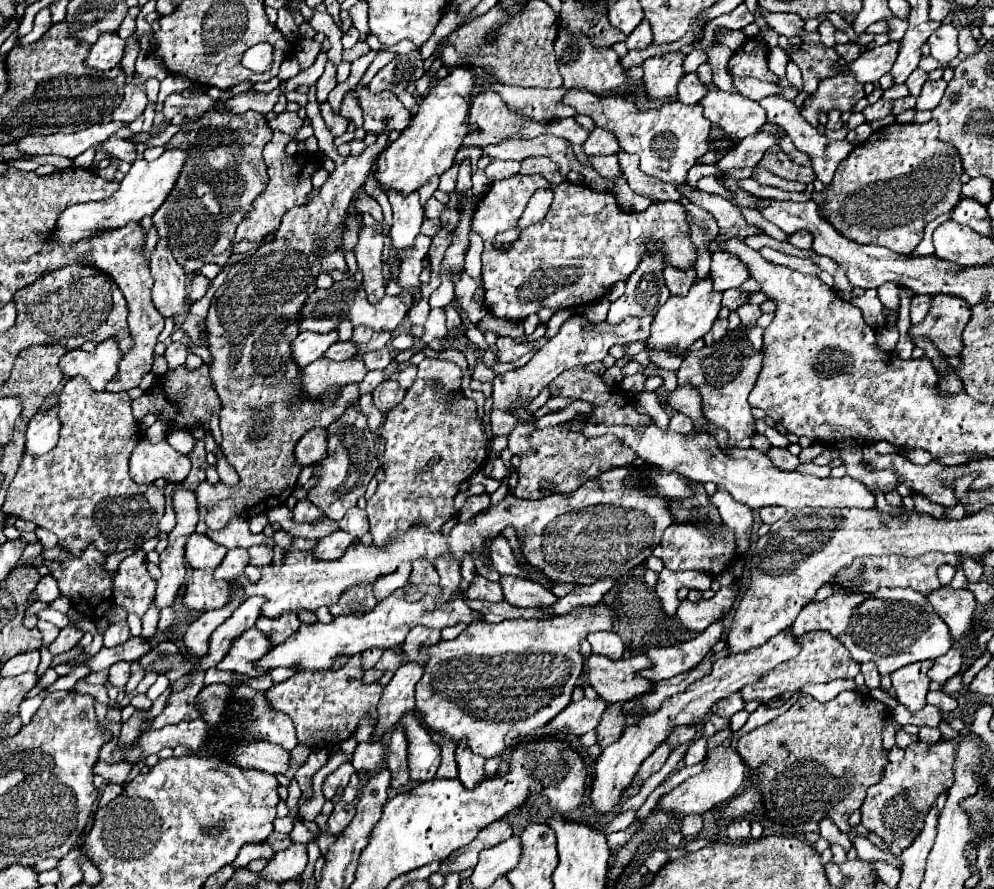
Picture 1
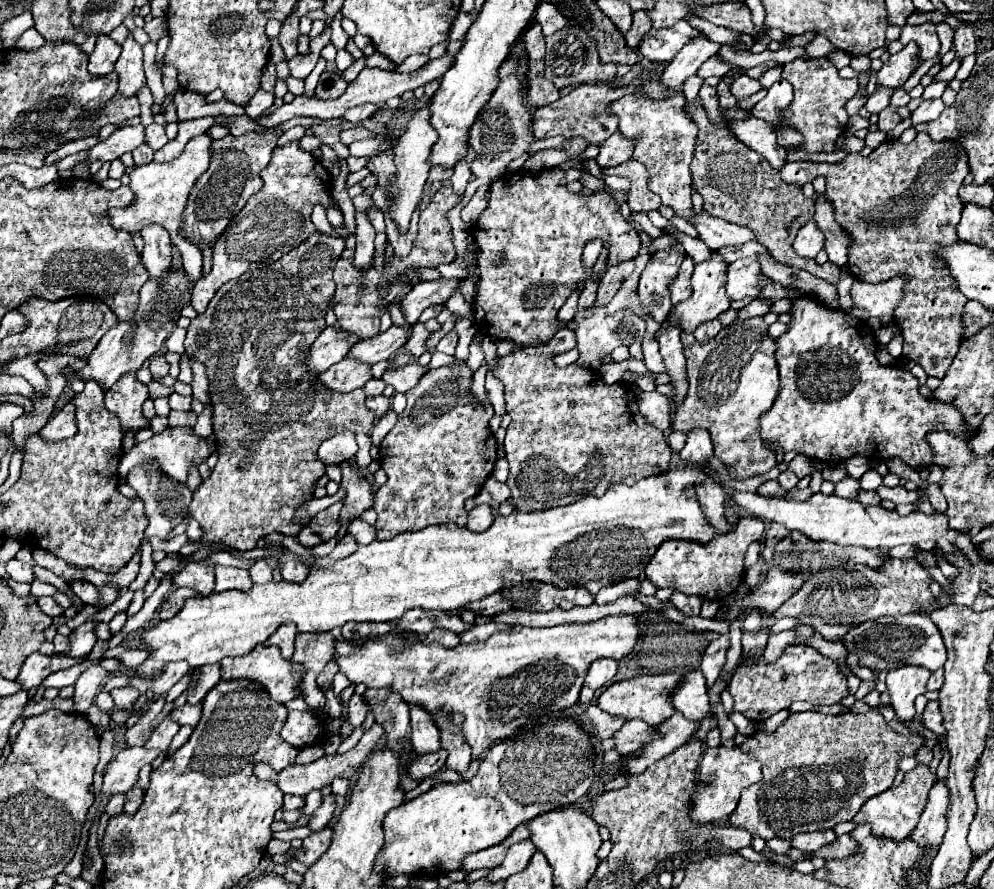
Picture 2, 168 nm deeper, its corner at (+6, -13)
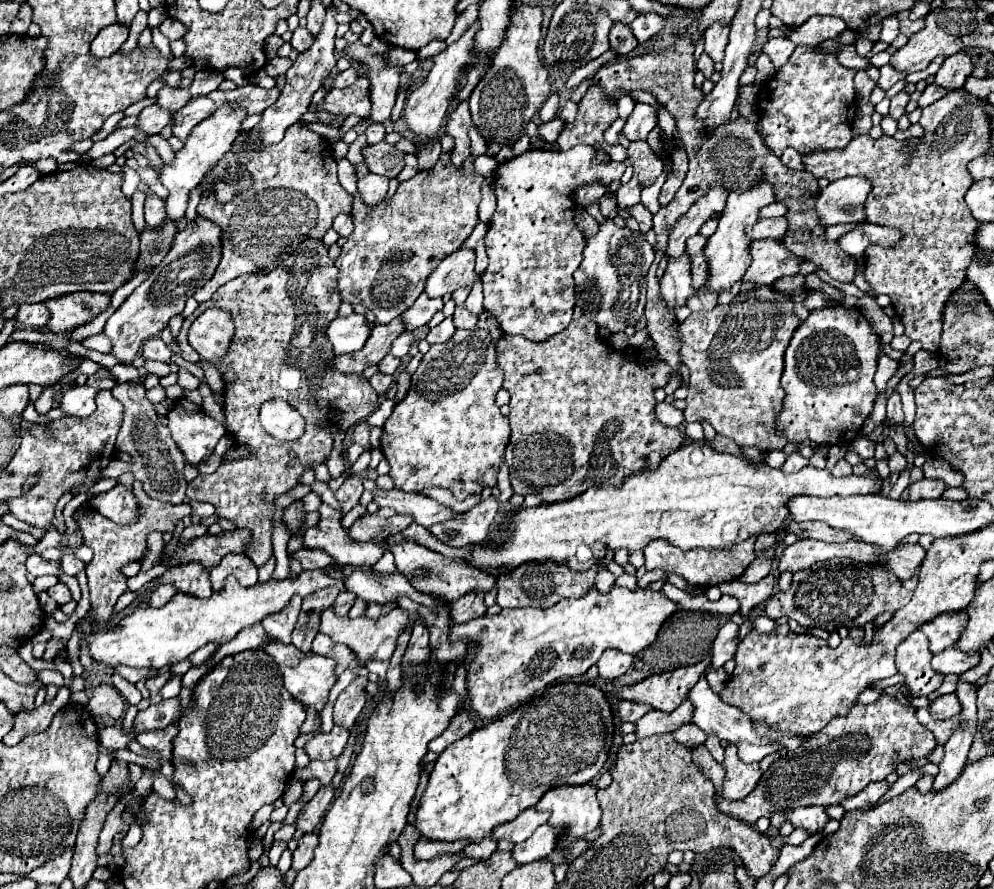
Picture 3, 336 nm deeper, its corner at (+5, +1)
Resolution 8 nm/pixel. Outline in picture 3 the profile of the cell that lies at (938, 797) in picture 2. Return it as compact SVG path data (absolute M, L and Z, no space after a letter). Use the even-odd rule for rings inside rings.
M960 680L956 688L956 696L962 704L962 724L944 746L946 754L944 760L940 762L940 772L934 776L932 792L940 792L948 788L962 774L972 738L976 734L976 690L972 688L972 684Z

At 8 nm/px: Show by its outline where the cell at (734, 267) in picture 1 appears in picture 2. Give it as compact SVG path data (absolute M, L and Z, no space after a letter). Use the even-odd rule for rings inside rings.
M757 256L735 260L733 264L729 264L727 272L727 296L733 300L741 300L747 296L759 298L763 290L759 284L761 274L763 270Z

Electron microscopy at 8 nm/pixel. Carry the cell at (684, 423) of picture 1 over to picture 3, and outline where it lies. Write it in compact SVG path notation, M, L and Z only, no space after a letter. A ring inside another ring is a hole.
M692 422L684 426L684 434L688 440L704 440L704 432L702 432L702 424L700 422Z

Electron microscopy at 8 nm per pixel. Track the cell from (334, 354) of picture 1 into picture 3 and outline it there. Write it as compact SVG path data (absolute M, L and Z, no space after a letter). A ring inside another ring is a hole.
M424 292L416 298L416 302L404 310L400 314L400 320L404 322L404 330L406 332L412 332L416 328L422 328L428 324L428 320L438 312L442 310L442 298L428 298Z

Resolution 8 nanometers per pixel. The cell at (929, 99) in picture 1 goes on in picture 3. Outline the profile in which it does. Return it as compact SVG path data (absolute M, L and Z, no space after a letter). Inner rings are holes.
M928 84L928 86L926 86L926 90L922 92L920 100L918 100L918 106L920 106L920 108L926 108L926 106L930 106L932 102L936 102L936 100L944 98L946 94L948 94L948 90L944 90L944 88L936 86L936 84Z

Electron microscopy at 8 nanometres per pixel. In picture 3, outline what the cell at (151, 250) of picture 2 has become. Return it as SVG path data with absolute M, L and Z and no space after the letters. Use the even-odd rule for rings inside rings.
M146 192L146 204L144 204L144 216L148 228L160 228L168 222L164 212L164 200L160 200L156 194Z

